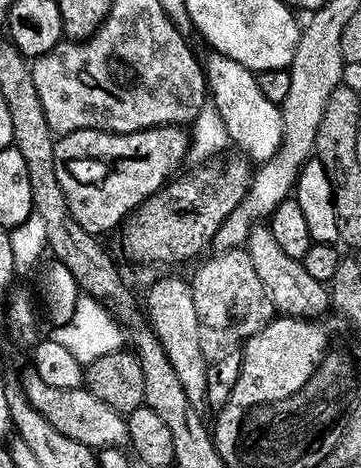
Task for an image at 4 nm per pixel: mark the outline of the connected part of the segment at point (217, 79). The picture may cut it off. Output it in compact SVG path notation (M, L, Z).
M216 55L213 58L206 65L206 80L214 107L228 128L231 144L237 145L249 162L267 163L277 160L284 147L284 115L281 106L262 93L257 74L253 70L228 57Z

